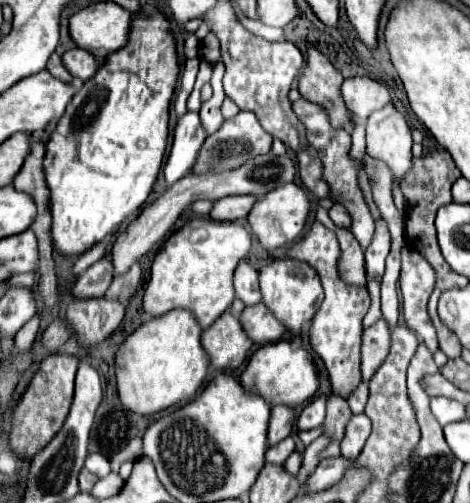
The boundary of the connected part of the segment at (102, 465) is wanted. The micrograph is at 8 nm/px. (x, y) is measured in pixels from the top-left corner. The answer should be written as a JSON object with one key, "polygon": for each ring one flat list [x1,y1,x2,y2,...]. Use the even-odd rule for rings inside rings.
{"polygon":[[90,454,90,456,86,458,86,468,88,468,92,474,96,474,98,478,104,478,104,476,110,472,110,462,108,462,108,458,102,456,102,454]]}

